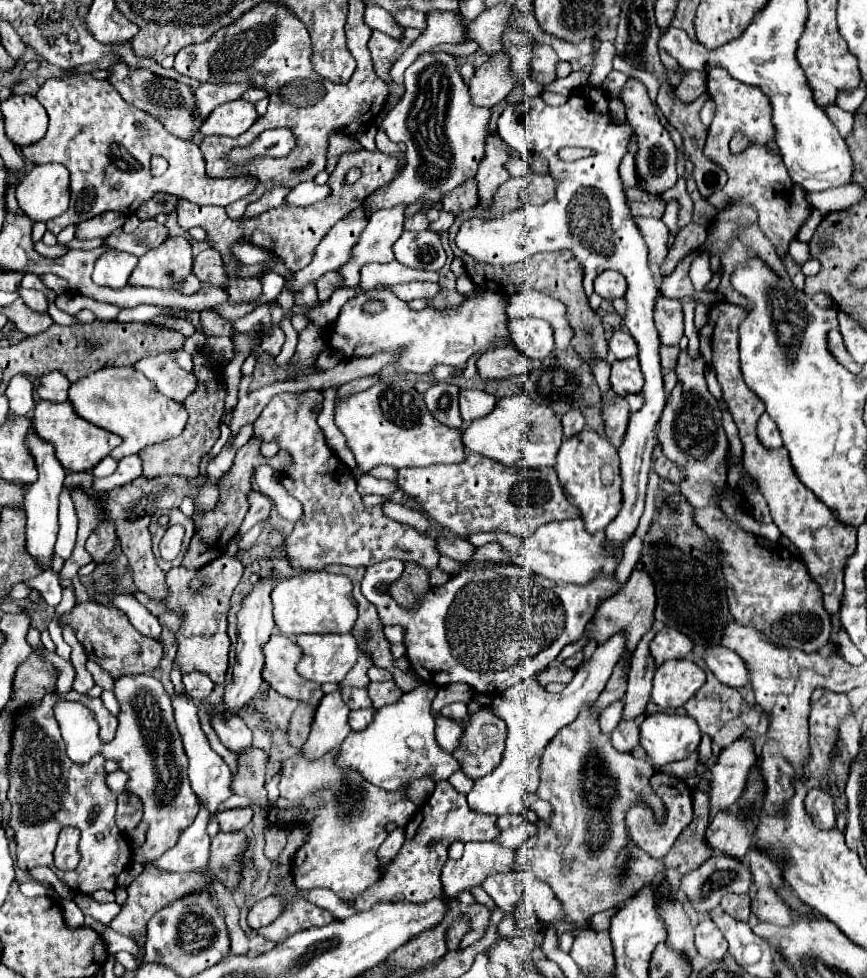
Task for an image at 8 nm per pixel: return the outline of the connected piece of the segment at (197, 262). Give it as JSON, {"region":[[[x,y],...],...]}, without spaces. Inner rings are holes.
{"region":[[[208,247],[204,251],[200,251],[194,257],[194,267],[192,267],[192,275],[196,275],[200,281],[206,281],[210,285],[216,287],[224,287],[224,271],[222,271],[222,255],[214,249]]]}

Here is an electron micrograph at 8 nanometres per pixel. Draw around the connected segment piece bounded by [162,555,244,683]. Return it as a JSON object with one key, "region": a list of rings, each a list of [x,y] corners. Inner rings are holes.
{"region":[[[222,555],[210,565],[202,567],[200,571],[188,571],[186,567],[174,567],[166,573],[166,589],[168,597],[164,597],[168,609],[180,609],[182,611],[182,627],[176,633],[178,641],[178,653],[174,663],[178,663],[180,673],[190,673],[190,671],[200,671],[206,673],[214,683],[224,683],[226,671],[228,671],[228,651],[230,651],[230,639],[226,633],[226,617],[230,611],[230,597],[234,587],[240,583],[244,573],[244,565],[236,557]],[[192,577],[202,577],[204,579],[204,589],[202,591],[190,591],[188,583]]]}

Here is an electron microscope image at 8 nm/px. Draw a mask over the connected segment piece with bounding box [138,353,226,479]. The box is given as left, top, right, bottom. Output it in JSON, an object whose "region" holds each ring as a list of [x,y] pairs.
{"region":[[[198,353],[194,359],[194,375],[198,377],[198,389],[186,397],[184,407],[189,414],[187,424],[182,431],[182,435],[172,437],[164,443],[158,445],[150,445],[148,449],[142,449],[138,455],[142,459],[142,475],[148,479],[154,477],[162,477],[162,475],[180,475],[186,479],[194,479],[198,477],[198,465],[202,461],[204,455],[210,453],[212,445],[216,443],[220,431],[218,431],[218,421],[224,413],[224,379],[222,379],[222,371],[220,369],[210,369],[208,365],[208,355]]]}

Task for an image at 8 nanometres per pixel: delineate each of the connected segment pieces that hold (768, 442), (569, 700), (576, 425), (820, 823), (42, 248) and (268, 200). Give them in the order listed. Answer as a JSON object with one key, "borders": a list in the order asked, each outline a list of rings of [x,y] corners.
{"borders":[[[[764,413],[760,417],[760,423],[758,423],[758,439],[764,447],[768,449],[776,449],[776,447],[782,447],[782,437],[780,437],[780,429],[776,429],[774,421],[768,417],[768,413]]],[[[616,633],[606,641],[604,645],[598,645],[594,655],[580,663],[576,669],[574,679],[566,685],[560,693],[548,693],[544,685],[536,681],[536,674],[531,677],[529,684],[518,683],[492,701],[492,711],[502,717],[508,725],[508,741],[502,763],[486,777],[480,777],[474,781],[474,789],[468,793],[468,805],[470,809],[478,813],[490,813],[490,815],[506,815],[506,813],[522,813],[526,809],[524,795],[528,793],[528,779],[530,779],[530,765],[534,755],[540,755],[544,747],[550,743],[550,739],[568,723],[572,723],[580,709],[590,707],[598,695],[604,691],[606,681],[612,675],[614,665],[620,661],[624,653],[624,633]]],[[[574,409],[574,411],[568,411],[566,415],[562,415],[562,425],[564,425],[564,437],[570,437],[584,429],[586,419],[580,409]]],[[[810,789],[804,803],[806,803],[806,811],[812,817],[816,827],[820,827],[820,829],[836,827],[834,799],[830,793],[826,793],[822,789]]],[[[43,241],[34,243],[34,249],[42,256],[49,258],[57,258],[65,255],[69,250],[63,245],[47,246]]],[[[274,187],[270,191],[266,191],[258,201],[254,201],[254,203],[248,205],[244,217],[254,217],[254,215],[260,215],[260,213],[264,213],[268,209],[284,205],[288,193],[290,193],[290,189],[286,189],[286,187]]]]}

